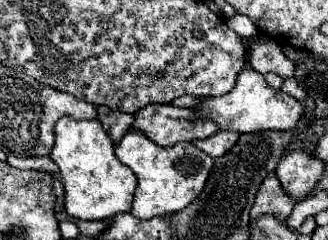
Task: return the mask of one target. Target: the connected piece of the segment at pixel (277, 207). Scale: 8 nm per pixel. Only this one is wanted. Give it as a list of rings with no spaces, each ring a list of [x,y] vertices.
[[[270,174],[270,176],[262,182],[262,186],[260,186],[258,194],[256,194],[254,206],[252,206],[252,210],[250,210],[250,220],[254,222],[256,218],[268,214],[268,216],[278,218],[280,222],[286,222],[286,218],[292,214],[294,204],[296,204],[296,200],[290,198],[290,196],[284,192],[284,188],[280,186],[276,174]]]

